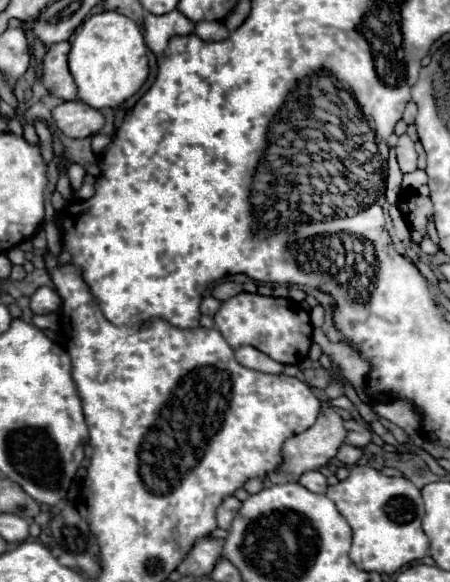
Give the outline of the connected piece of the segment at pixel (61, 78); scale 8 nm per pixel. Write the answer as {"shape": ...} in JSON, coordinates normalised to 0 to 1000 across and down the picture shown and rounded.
{"shape":[[[133,70],[120,74],[102,91],[98,91],[98,108],[93,108],[93,146],[124,167],[142,174],[169,170],[169,143],[151,122],[151,91],[156,91],[156,74]]]}

